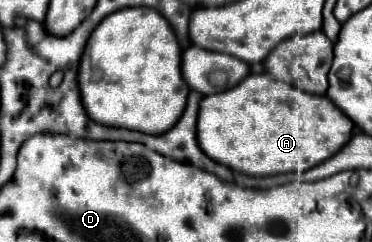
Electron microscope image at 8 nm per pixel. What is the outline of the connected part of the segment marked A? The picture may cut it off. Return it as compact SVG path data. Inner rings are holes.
M266 73L248 75L240 85L224 93L202 97L198 111L198 145L216 163L224 163L228 169L248 177L268 177L278 173L304 173L336 153L352 135L352 121L326 97L310 95L294 85L272 81Z

